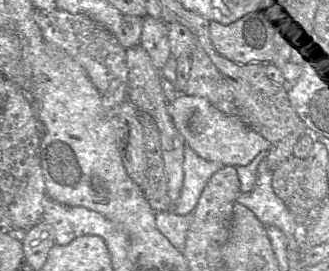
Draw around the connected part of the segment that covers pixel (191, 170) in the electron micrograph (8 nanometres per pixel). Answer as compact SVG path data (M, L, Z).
M185 144L182 187L179 198L172 204L171 211L177 215L187 215L192 212L206 183L222 166L220 163L201 158Z

